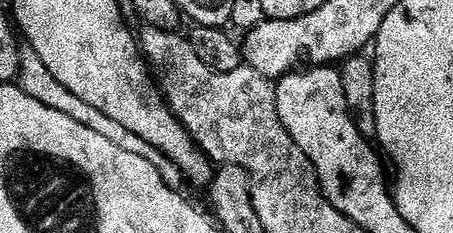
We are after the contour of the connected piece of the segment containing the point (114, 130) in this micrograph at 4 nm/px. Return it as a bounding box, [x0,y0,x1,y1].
[17,48,185,191]

